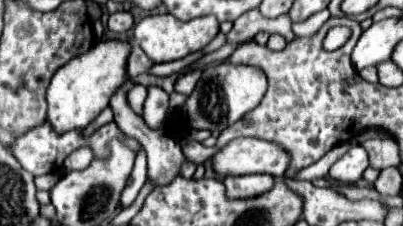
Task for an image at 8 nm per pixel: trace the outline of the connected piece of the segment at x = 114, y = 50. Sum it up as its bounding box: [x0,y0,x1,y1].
[46,40,128,132]

